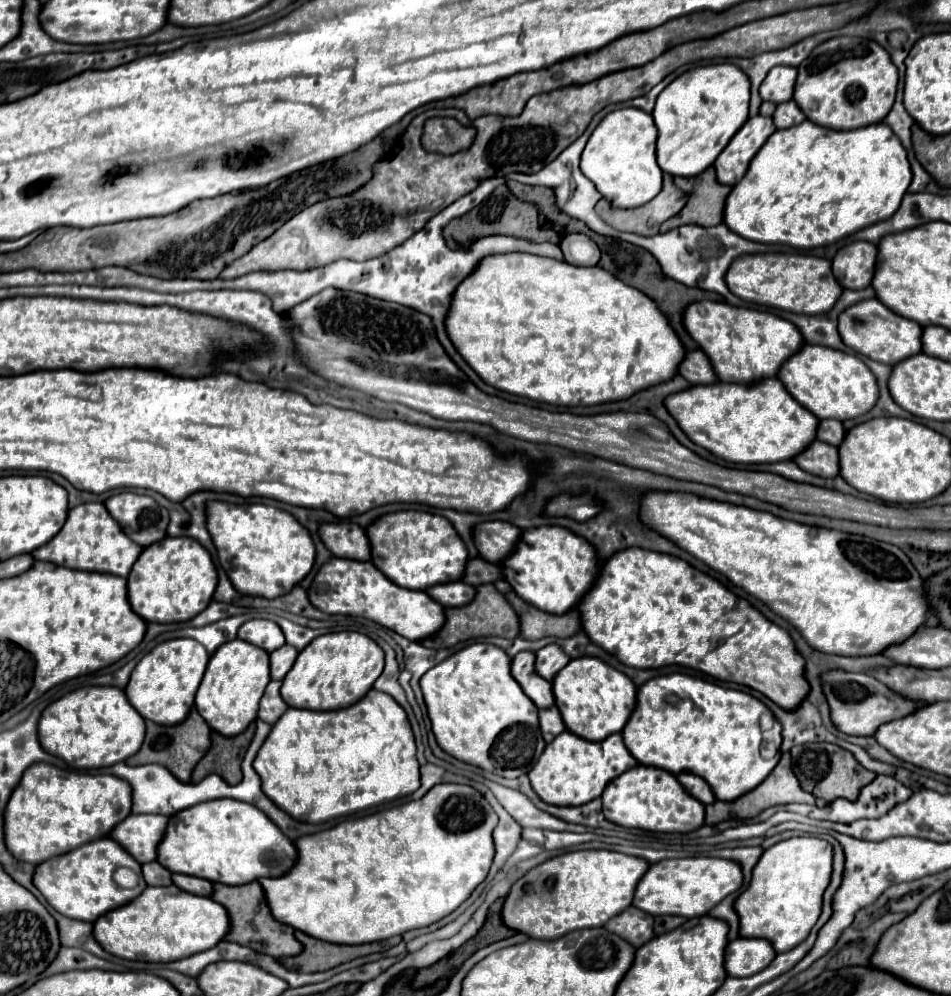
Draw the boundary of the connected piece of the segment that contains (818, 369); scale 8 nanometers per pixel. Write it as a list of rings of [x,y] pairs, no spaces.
[[[803,345],[795,357],[785,361],[777,377],[787,391],[819,419],[857,419],[869,413],[879,399],[877,379],[871,369],[859,357],[829,347]]]

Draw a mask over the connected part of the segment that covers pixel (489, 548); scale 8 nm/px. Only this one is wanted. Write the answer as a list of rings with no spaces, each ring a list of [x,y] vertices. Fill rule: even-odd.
[[[485,521],[473,529],[475,547],[489,563],[501,563],[501,559],[505,559],[505,555],[509,555],[509,551],[517,545],[519,535],[521,529],[507,521]]]

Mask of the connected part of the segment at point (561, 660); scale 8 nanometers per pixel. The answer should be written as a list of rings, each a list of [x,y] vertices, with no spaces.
[[[555,643],[545,645],[543,649],[539,649],[537,653],[537,661],[535,661],[535,669],[541,677],[545,677],[547,681],[551,681],[555,677],[555,673],[559,669],[563,669],[569,663],[569,657],[563,653],[563,649]]]

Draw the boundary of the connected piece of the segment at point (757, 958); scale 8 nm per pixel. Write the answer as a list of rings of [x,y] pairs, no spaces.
[[[739,937],[731,941],[725,951],[727,975],[749,977],[753,973],[759,973],[773,961],[775,955],[777,953],[767,939]]]

